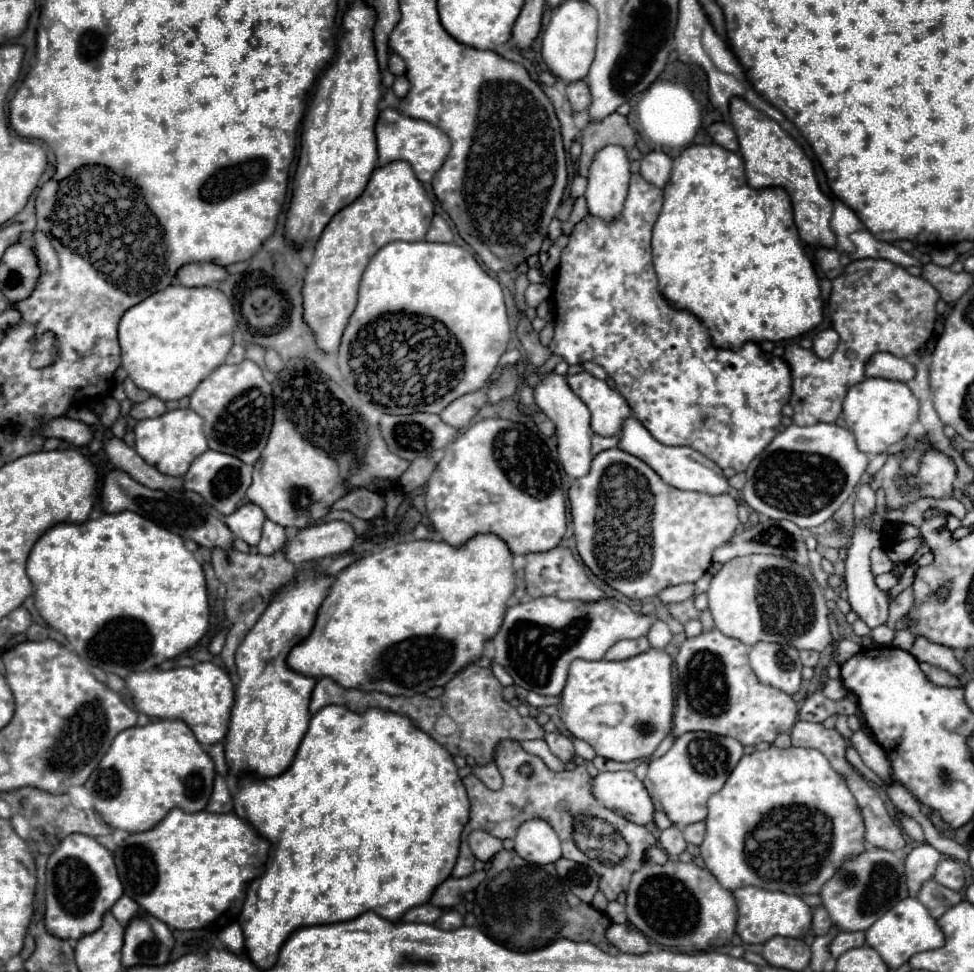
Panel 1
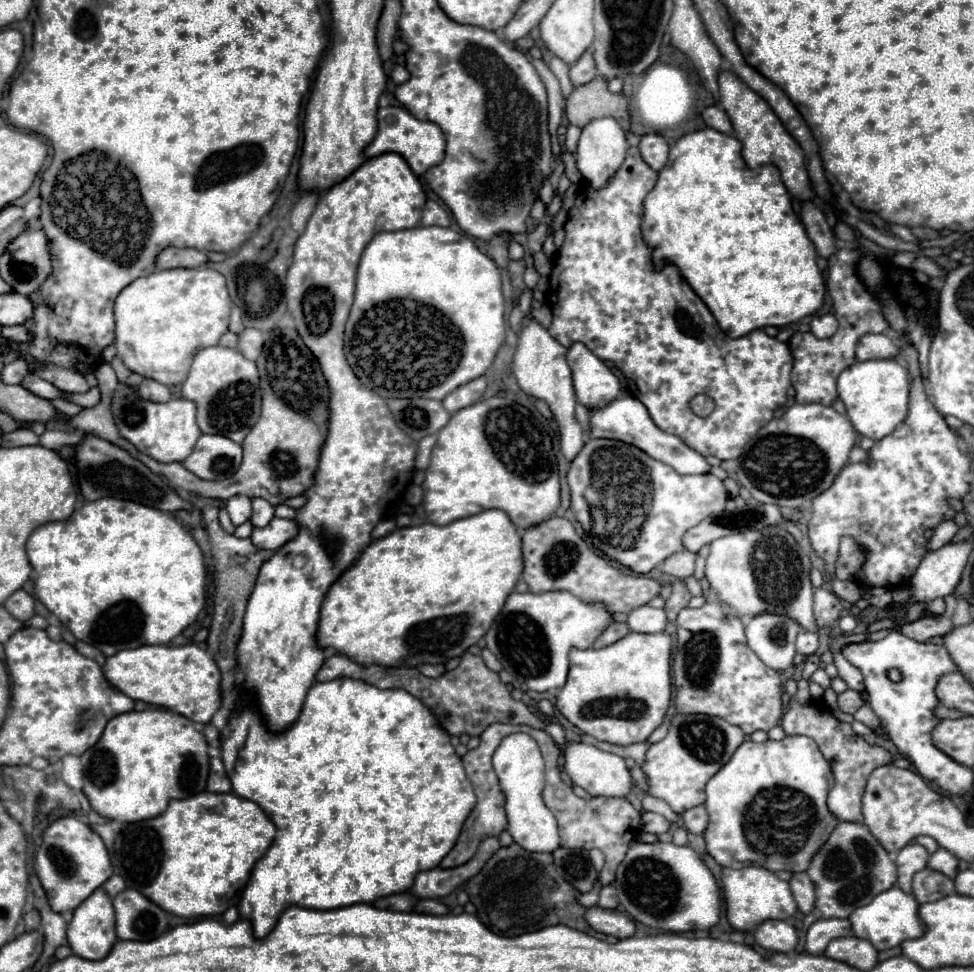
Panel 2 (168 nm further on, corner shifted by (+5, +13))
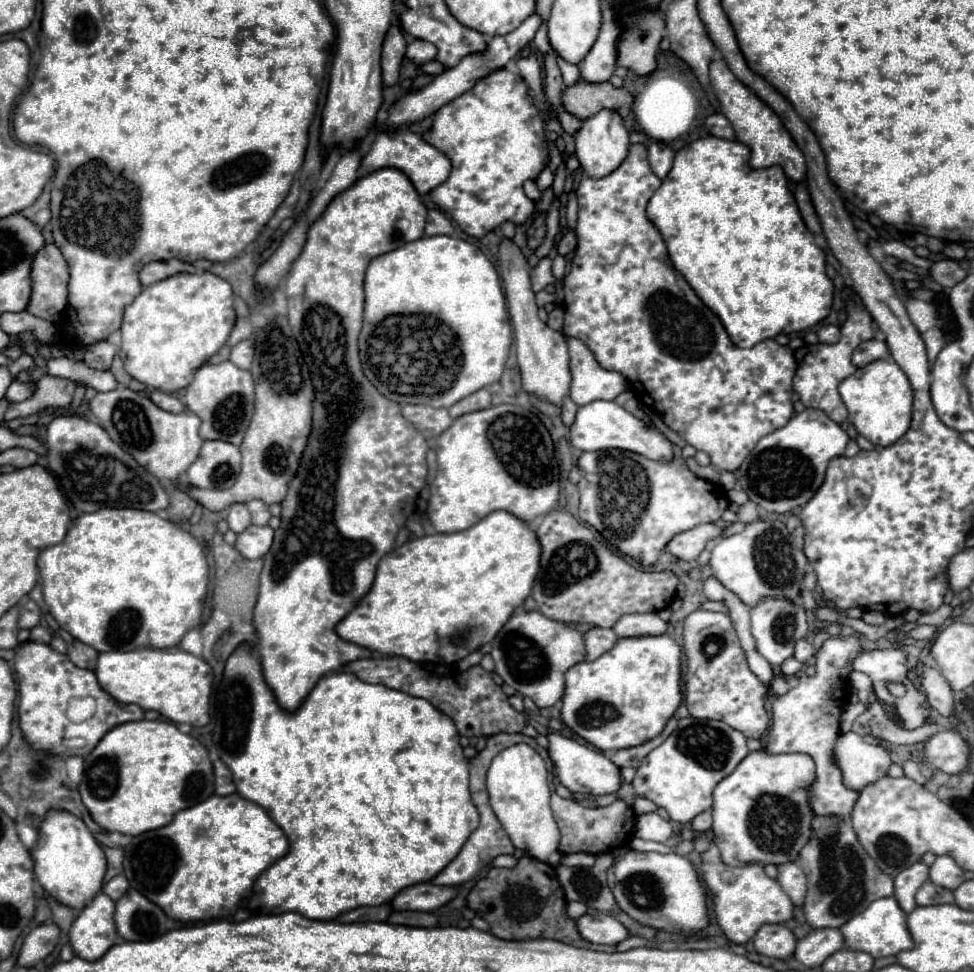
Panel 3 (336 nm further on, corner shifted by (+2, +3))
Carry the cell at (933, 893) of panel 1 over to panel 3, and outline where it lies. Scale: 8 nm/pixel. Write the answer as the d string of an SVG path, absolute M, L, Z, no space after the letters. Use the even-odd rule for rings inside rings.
M925 882L917 892L917 906L933 906L933 904L951 904L953 892L941 886L935 886L933 882Z

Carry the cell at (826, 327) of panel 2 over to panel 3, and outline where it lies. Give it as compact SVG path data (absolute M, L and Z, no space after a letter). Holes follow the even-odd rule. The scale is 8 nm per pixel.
M821 326L819 330L817 330L817 336L819 336L819 342L823 342L823 344L835 344L835 342L839 342L839 328L837 326Z

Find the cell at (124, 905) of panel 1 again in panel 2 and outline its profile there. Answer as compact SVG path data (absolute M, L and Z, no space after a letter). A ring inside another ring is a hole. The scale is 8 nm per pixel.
M118 874L110 876L110 878L104 882L104 890L108 892L108 896L110 896L110 898L112 898L112 896L116 896L116 892L122 892L124 888L126 888L126 884L124 884L122 876L118 876Z

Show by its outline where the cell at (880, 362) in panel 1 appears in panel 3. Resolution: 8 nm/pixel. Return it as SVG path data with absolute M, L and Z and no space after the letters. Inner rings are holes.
M867 340L863 344L857 346L857 350L853 352L853 364L857 368L863 368L875 360L887 360L891 356L887 344L883 340Z

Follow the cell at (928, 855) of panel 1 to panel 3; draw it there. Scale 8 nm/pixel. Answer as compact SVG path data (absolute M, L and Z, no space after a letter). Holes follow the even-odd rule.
M915 862L915 866L909 866L907 870L901 870L895 876L895 898L907 914L917 908L915 894L927 880L929 880L929 866L925 862Z

